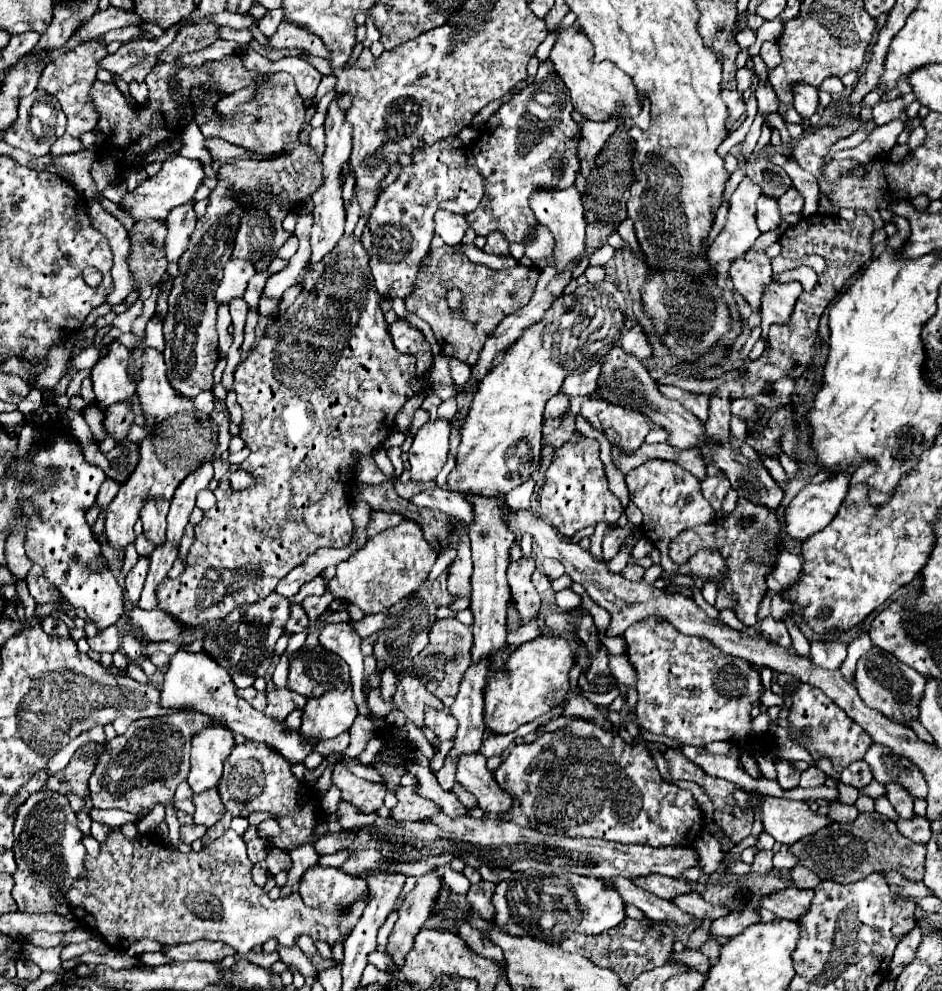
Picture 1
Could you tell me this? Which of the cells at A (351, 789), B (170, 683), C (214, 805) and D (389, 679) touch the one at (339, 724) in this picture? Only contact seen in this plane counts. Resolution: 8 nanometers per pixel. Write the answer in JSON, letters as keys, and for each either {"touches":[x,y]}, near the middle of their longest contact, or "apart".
{"A":"apart","B":{"touches":[304,736]},"C":"apart","D":"apart"}

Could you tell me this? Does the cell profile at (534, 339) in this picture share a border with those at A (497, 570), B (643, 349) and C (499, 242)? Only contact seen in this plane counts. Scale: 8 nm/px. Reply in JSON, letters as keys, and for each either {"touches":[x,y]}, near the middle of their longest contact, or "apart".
{"A":{"touches":[485,495]},"B":{"touches":[620,335]},"C":"apart"}

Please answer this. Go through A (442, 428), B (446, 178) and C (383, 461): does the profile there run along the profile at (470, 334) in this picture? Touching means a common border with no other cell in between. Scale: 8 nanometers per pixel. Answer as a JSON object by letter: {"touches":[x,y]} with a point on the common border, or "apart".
{"A":"apart","B":{"touches":[416,274]},"C":"apart"}

